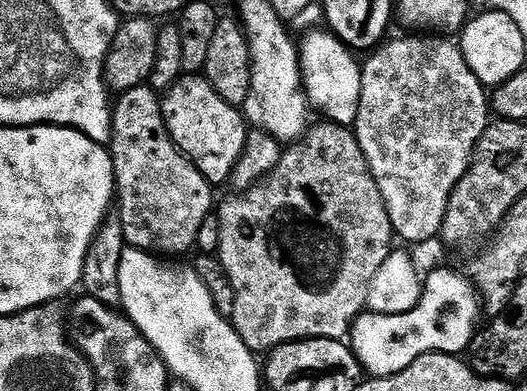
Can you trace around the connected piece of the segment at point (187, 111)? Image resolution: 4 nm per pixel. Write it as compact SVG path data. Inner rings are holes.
M203 76L180 78L162 95L161 101L163 119L175 147L191 159L203 179L211 183L212 187L219 188L222 182L230 183L239 157L243 155L249 133L248 123L240 107L231 106L225 100L221 100L219 93Z

